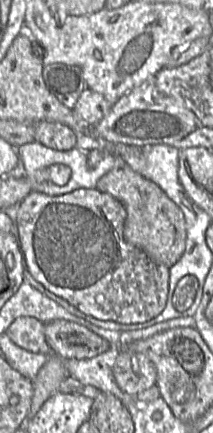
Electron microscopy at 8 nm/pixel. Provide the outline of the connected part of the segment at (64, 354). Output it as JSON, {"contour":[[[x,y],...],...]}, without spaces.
{"contour":[[[68,320],[46,323],[45,338],[52,353],[64,360],[89,359],[107,351],[110,347],[107,339]]]}

